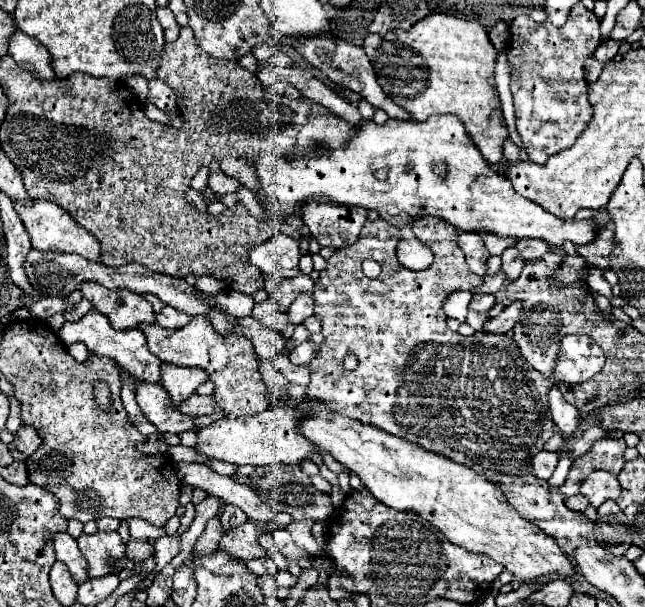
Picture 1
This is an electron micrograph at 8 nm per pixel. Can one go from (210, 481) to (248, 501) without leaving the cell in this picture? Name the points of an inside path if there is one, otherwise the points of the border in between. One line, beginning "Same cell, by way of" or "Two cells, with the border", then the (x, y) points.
Same cell, by way of (231, 495)

